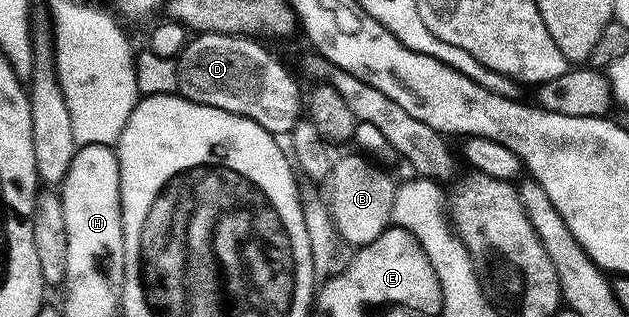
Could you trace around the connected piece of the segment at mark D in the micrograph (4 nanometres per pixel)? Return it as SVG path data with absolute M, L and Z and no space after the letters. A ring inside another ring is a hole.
M199 34L191 38L177 56L177 94L189 103L220 109L254 121L268 134L287 136L304 111L304 99L289 73L274 63L253 38L237 35Z

